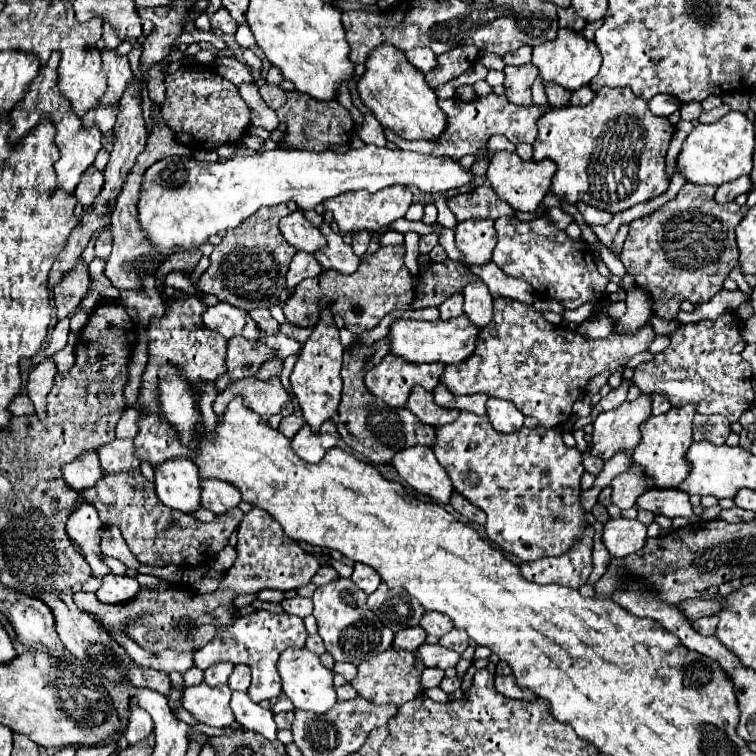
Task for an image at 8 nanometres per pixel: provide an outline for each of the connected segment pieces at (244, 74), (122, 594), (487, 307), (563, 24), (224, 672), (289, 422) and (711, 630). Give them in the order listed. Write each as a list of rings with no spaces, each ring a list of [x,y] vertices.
[[[216,58],[216,60],[214,60],[214,66],[216,66],[216,70],[218,70],[226,80],[230,80],[230,82],[236,84],[236,86],[242,84],[242,82],[254,82],[248,66],[242,64],[242,62],[238,62],[236,58]]]
[[[108,572],[100,580],[102,580],[102,586],[96,592],[96,596],[104,604],[120,604],[120,602],[132,600],[140,588],[140,584],[134,578],[118,576],[114,572]]]
[[[470,282],[464,290],[464,314],[474,326],[484,328],[492,320],[492,296],[484,282]]]
[[[558,8],[558,22],[560,22],[560,28],[568,28],[572,32],[582,32],[586,22],[584,18],[580,18],[574,8]]]
[[[218,662],[214,666],[210,666],[206,672],[204,672],[204,682],[210,684],[210,686],[218,686],[218,684],[224,684],[228,680],[228,676],[232,674],[232,664],[228,662]]]
[[[296,410],[292,416],[284,418],[280,422],[280,432],[286,436],[286,438],[294,438],[294,434],[304,426],[304,416],[300,410]]]
[[[704,616],[704,618],[698,618],[696,622],[692,622],[694,630],[704,634],[704,636],[714,636],[716,634],[716,624],[718,624],[716,616]]]

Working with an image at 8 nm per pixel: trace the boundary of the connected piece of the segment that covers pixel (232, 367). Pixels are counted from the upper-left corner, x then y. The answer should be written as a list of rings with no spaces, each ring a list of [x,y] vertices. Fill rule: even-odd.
[[[234,336],[228,340],[226,348],[226,372],[230,374],[232,382],[250,378],[256,376],[260,366],[272,358],[276,358],[274,350],[270,350],[266,344]]]

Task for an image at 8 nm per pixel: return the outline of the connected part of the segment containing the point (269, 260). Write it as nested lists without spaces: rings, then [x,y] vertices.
[[[294,202],[282,206],[262,206],[258,214],[252,214],[238,228],[230,228],[222,242],[214,246],[210,254],[210,266],[198,282],[198,290],[214,294],[218,300],[228,302],[242,310],[270,308],[288,298],[286,292],[286,272],[296,254],[278,230],[280,216],[292,214],[296,210]]]

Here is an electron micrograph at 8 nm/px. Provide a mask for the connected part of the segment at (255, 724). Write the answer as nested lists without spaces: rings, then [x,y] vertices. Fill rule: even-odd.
[[[232,692],[230,708],[232,708],[234,716],[236,716],[236,722],[242,724],[244,730],[258,732],[264,738],[276,740],[278,728],[276,728],[276,722],[272,718],[272,712],[262,708],[260,704],[252,702],[246,692]]]

